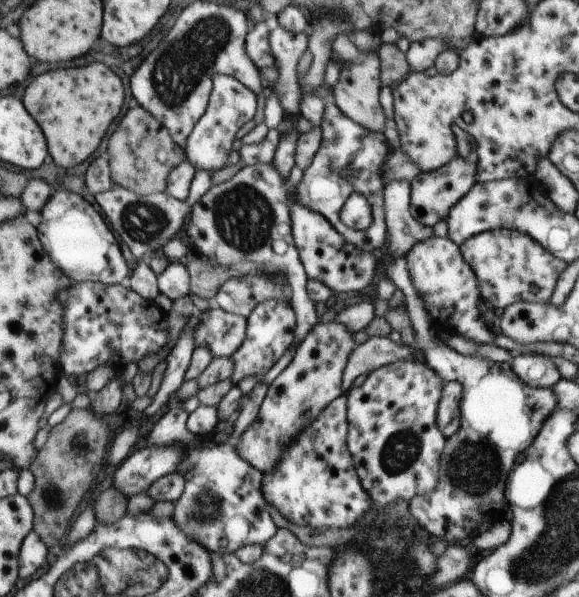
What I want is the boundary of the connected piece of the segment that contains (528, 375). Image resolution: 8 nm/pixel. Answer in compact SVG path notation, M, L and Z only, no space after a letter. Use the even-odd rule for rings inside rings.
M522 354L511 359L509 365L524 385L533 388L551 388L560 381L552 359L542 354Z

